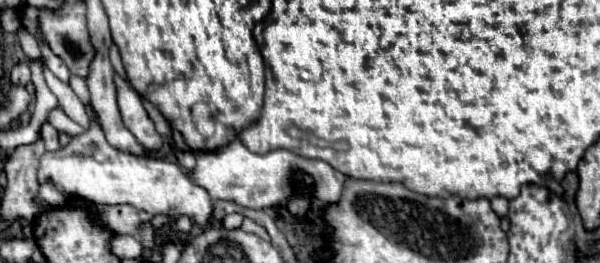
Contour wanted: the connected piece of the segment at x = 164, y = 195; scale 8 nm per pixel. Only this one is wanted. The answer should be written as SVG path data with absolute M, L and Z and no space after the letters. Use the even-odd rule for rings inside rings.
M91 123L91 129L73 137L65 149L45 153L37 169L39 183L53 183L67 199L85 199L89 203L129 203L149 215L169 213L171 217L189 215L199 227L207 225L213 205L205 189L191 183L177 163L165 163L155 157L141 157L129 151L115 149L107 143L103 129Z

